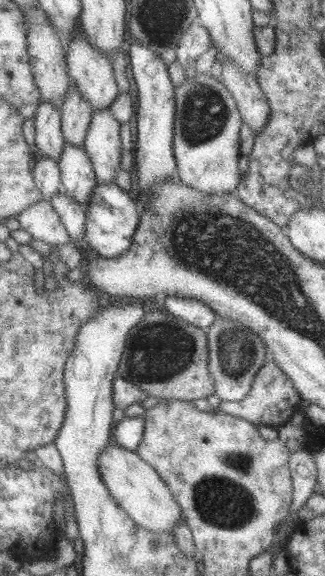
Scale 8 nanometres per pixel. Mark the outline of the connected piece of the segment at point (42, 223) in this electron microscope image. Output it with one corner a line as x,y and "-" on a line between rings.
43,200
28,207
17,216
20,227
34,239
41,240
52,247
67,245
72,238
65,227
64,220
57,213
56,207
49,200

